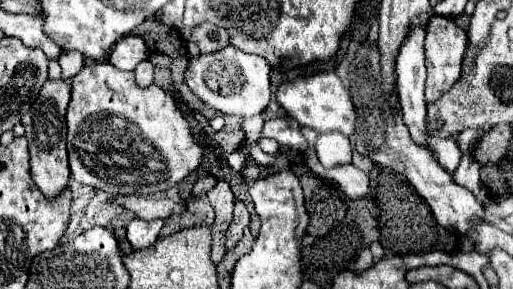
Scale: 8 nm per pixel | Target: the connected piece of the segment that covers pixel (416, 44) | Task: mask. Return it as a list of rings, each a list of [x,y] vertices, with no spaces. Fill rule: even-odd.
[[[412,26],[410,36],[404,40],[396,60],[396,74],[398,74],[398,98],[402,106],[402,118],[404,118],[404,124],[408,126],[412,142],[418,146],[424,146],[434,156],[426,136],[426,98],[424,98],[426,66],[424,66],[424,28],[422,26]]]

